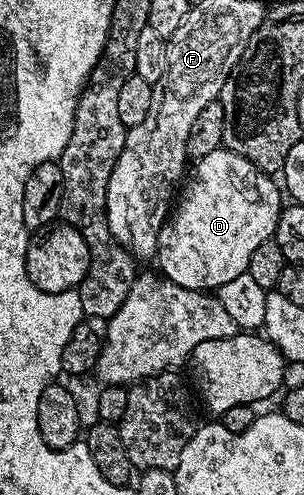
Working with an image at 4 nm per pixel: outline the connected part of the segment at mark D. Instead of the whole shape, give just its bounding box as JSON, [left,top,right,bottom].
[155,148,283,292]

